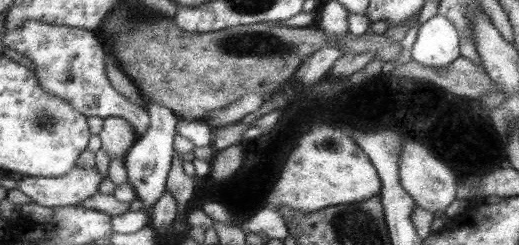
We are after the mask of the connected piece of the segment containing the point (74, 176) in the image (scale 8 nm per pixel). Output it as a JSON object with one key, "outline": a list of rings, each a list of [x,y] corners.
{"outline":[[[75,165],[62,177],[22,177],[17,188],[35,204],[53,209],[85,202],[99,192],[101,182],[97,166],[86,169]]]}

